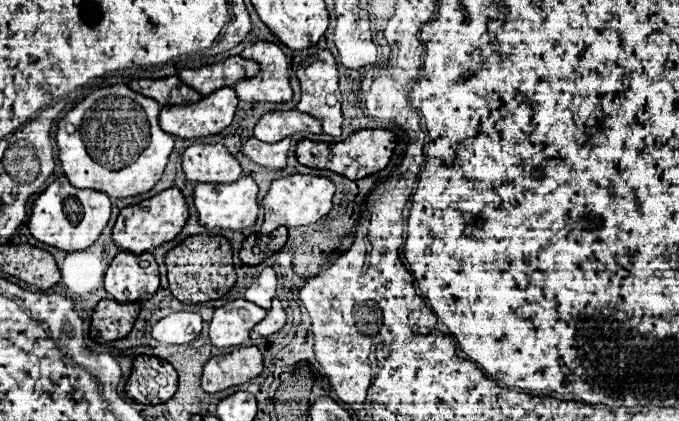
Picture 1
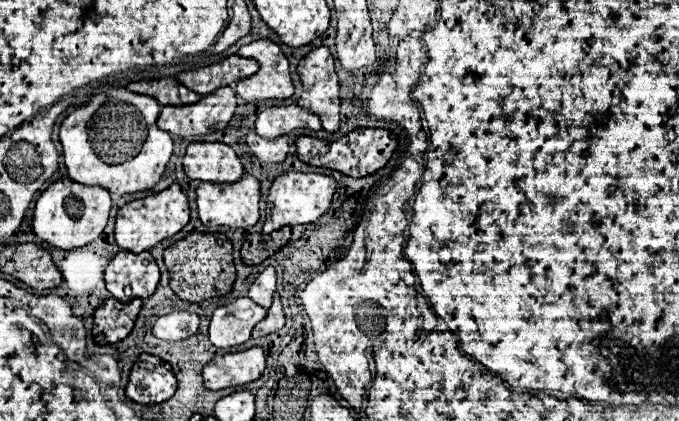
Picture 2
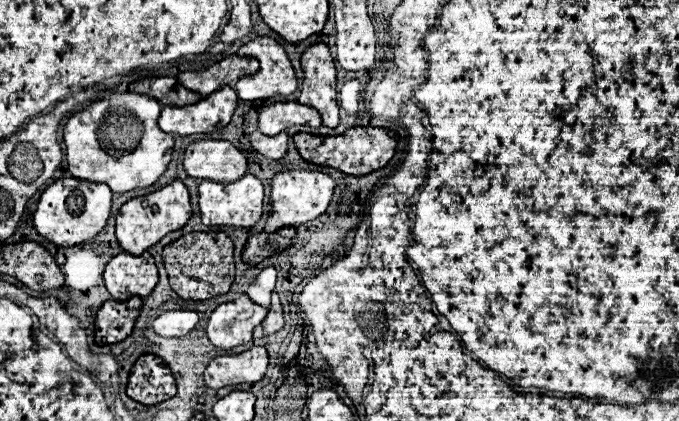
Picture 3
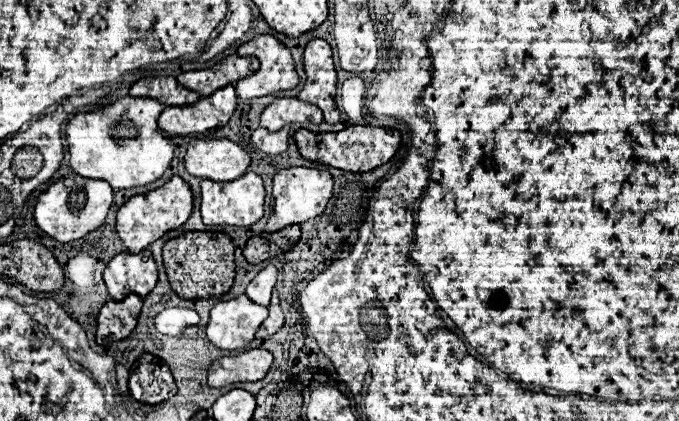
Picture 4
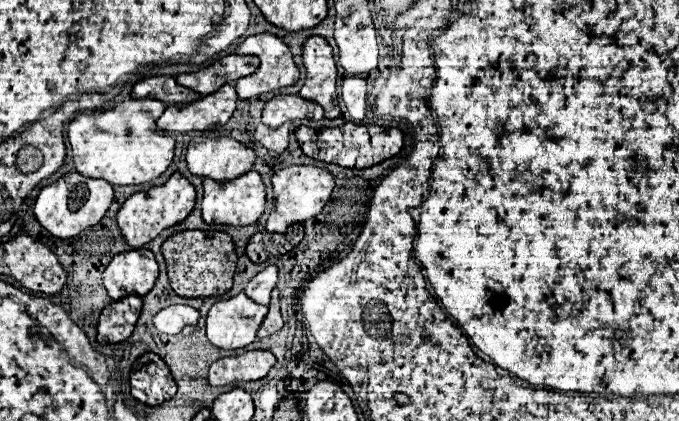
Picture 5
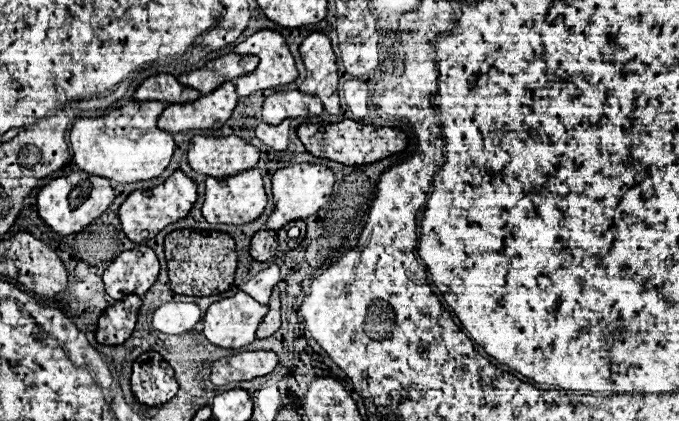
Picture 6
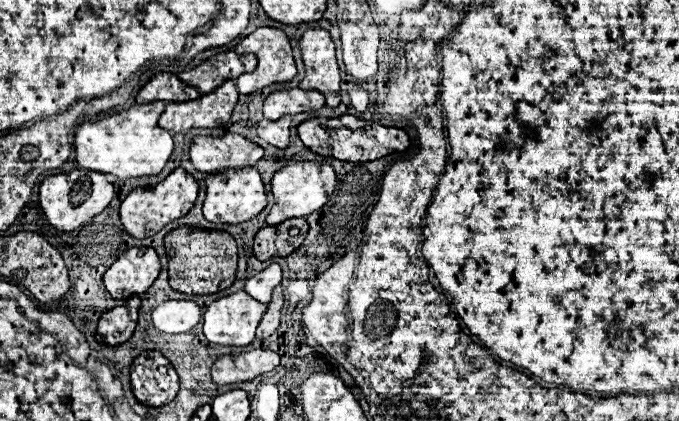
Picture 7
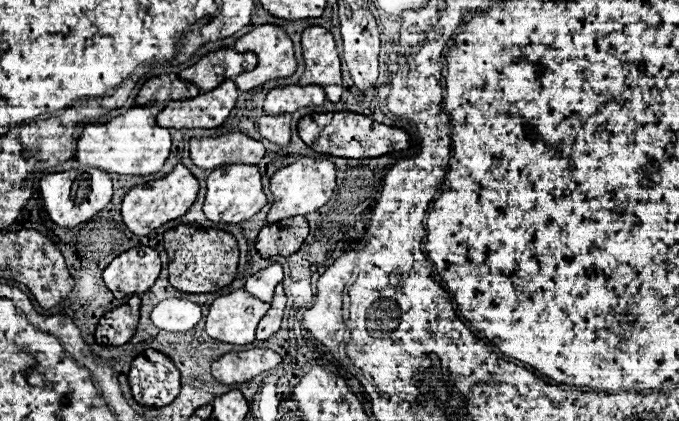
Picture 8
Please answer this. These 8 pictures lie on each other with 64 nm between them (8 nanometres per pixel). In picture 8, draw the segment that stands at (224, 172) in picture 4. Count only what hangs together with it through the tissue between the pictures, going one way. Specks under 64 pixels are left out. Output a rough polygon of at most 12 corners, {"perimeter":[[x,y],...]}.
{"perimeter":[[240,132],[190,140],[202,170],[258,164],[262,142]]}

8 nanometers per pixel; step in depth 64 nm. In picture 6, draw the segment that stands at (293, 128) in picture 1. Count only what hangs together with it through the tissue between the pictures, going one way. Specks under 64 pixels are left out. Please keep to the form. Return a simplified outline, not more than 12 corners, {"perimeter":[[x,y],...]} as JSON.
{"perimeter":[[300,90],[276,92],[264,100],[266,124],[320,116],[322,102]]}

